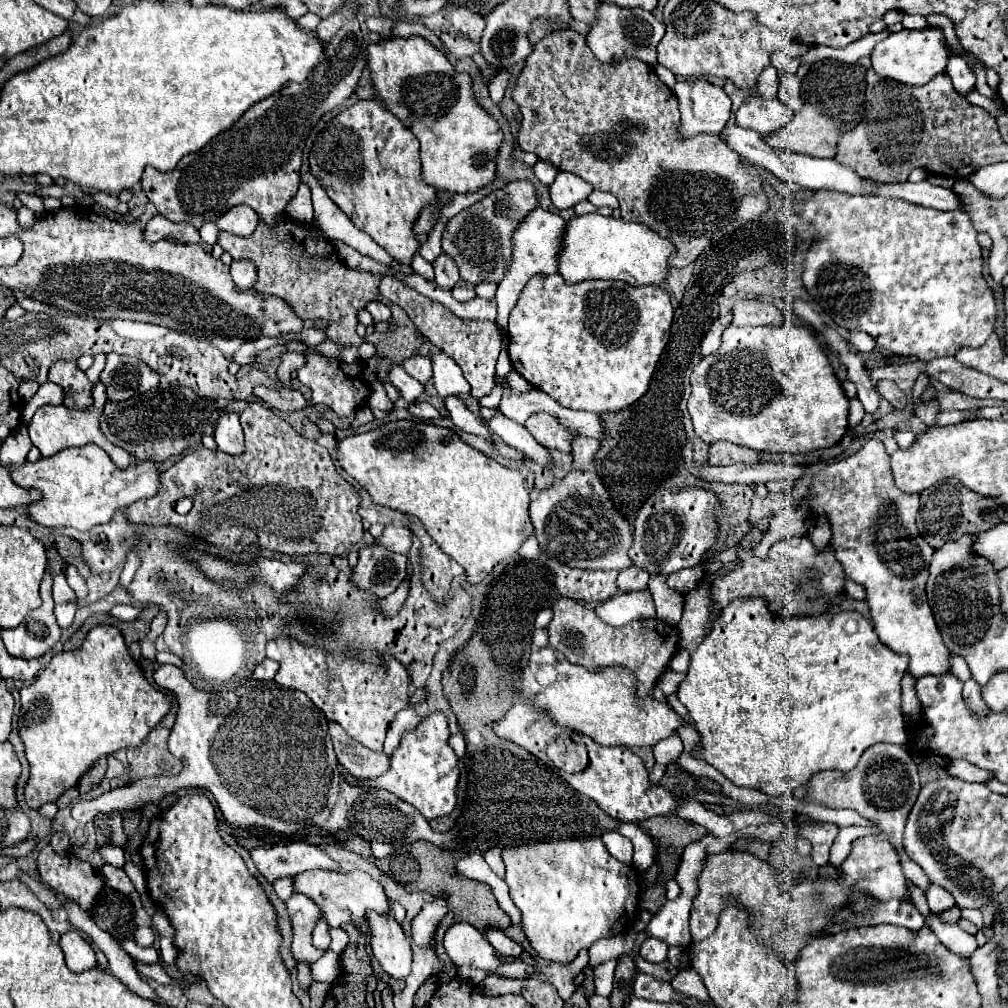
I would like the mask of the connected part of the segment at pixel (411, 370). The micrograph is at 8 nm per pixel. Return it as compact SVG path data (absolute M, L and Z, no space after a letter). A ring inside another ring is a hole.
M416 354L416 356L410 356L402 362L404 370L416 378L420 384L426 384L430 378L432 378L432 360L428 356L422 356L422 354Z

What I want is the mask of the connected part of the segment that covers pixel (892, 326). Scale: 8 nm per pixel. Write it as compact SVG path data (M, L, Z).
M816 190L812 198L798 206L798 212L804 220L810 220L816 228L818 238L810 246L810 250L804 254L804 286L810 292L810 296L824 308L826 314L834 318L834 322L846 330L860 330L870 334L876 344L890 350L898 356L918 356L924 362L930 362L934 358L942 356L954 356L960 348L980 348L988 336L994 332L994 320L996 320L996 302L992 296L992 290L988 288L984 276L982 276L982 248L976 240L978 232L974 230L970 218L956 210L956 212L940 212L924 206L916 206L904 200L896 198L880 198L876 194L868 196L850 196L830 190Z

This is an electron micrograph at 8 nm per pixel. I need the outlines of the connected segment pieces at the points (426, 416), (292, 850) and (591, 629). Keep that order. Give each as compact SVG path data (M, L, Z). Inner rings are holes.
M418 400L408 404L408 412L410 412L412 416L422 418L422 420L436 420L436 418L440 416L440 412L438 412L432 404L428 404L428 402L418 402Z
M302 840L276 844L272 848L254 848L250 850L250 858L268 882L282 876L300 874L304 870L338 870L338 864L332 858L328 858L320 848Z
M560 598L558 602L554 602L552 612L554 616L546 628L550 646L562 652L570 662L592 672L604 670L614 664L628 668L636 676L638 698L652 694L654 684L668 670L674 654L678 652L678 630L658 618L642 618L632 620L624 626L610 626L596 616L594 608L572 598Z

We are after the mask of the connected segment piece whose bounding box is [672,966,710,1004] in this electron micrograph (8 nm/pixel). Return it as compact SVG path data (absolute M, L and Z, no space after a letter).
M688 966L686 970L678 972L678 976L672 980L672 988L676 992L682 992L682 994L688 994L688 996L694 996L698 1000L704 1000L710 1004L710 996L706 992L706 986L702 984L702 978L698 976L698 972Z

